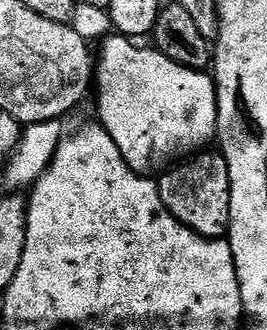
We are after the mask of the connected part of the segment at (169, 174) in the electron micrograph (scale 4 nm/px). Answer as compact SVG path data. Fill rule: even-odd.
M200 153L159 176L162 205L175 219L203 239L224 239L230 225L230 169L223 154Z

